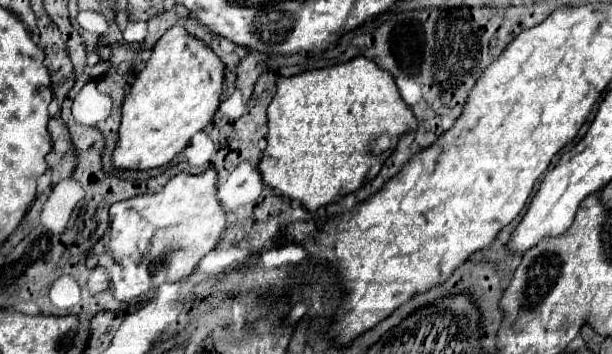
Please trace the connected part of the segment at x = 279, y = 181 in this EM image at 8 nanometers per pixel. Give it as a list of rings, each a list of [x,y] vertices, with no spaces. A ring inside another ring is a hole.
[[[355,57],[347,63],[325,69],[305,71],[295,77],[281,77],[277,81],[277,93],[267,109],[267,121],[267,149],[259,163],[263,183],[277,189],[287,199],[301,201],[309,211],[317,211],[321,205],[339,201],[347,193],[357,191],[377,155],[393,151],[403,133],[417,129],[417,119],[401,99],[395,79],[365,57]],[[383,133],[389,135],[389,141],[381,141]]]

